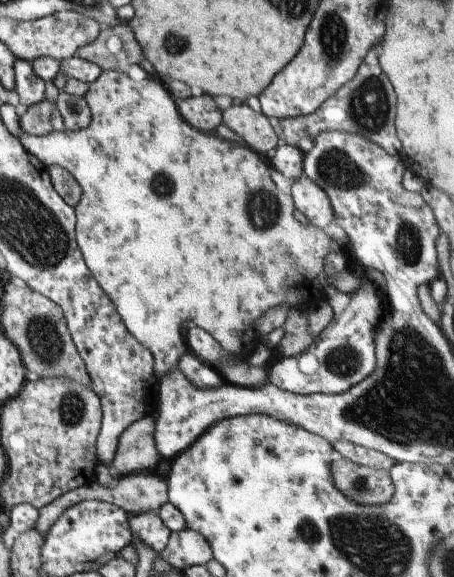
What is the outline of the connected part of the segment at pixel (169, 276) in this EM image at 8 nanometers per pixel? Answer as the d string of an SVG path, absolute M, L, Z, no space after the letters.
M114 68L104 69L99 78L89 83L89 89L85 93L85 100L91 109L91 124L83 130L72 132L66 129L66 132L52 131L45 136L28 136L22 135L20 143L24 149L37 157L44 165L48 167L57 165L67 169L80 184L81 196L78 203L73 207L76 214L75 236L80 251L83 253L88 269L96 278L99 286L107 293L107 296L116 306L122 321L126 324L128 331L148 350L152 352L154 371L157 375L159 383L165 376L165 373L171 372L174 368L178 368L180 356L187 350L182 342L182 325L186 325L188 321L196 323L198 327L202 327L204 331L208 331L220 345L222 349L226 349L228 353L240 353L244 347L250 347L252 343L252 325L274 305L286 303L293 310L304 307L300 299L300 291L308 291L310 289L310 281L314 281L318 277L318 285L332 286L342 293L354 293L359 291L360 279L358 270L349 265L338 276L333 279L324 273L324 257L328 251L333 249L333 241L321 230L314 225L303 225L296 217L294 217L295 205L291 195L284 195L276 188L274 181L270 179L272 169L268 168L266 161L258 155L257 151L248 149L240 143L232 143L232 141L224 141L214 133L204 133L194 129L192 125L188 125L178 109L174 97L164 85L163 80L156 78L150 74L149 78L142 81L136 81L128 77L125 72L120 72Z

